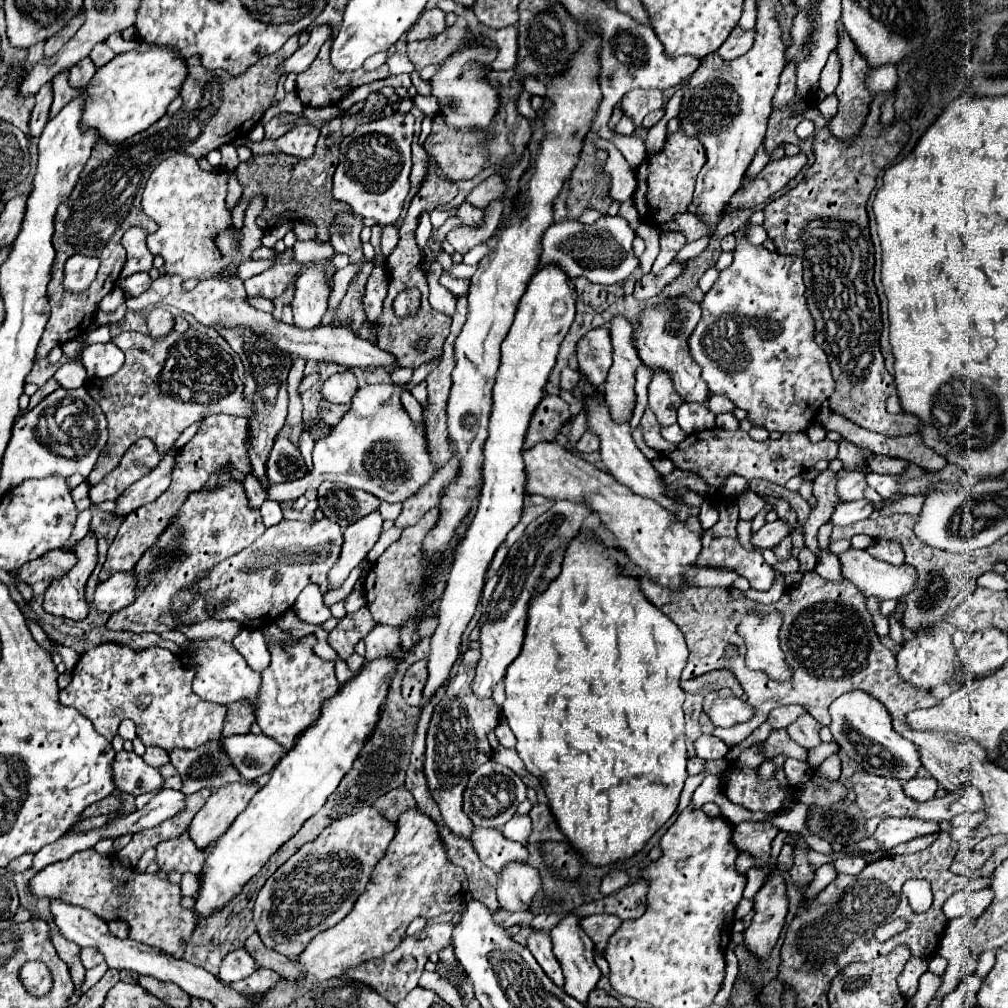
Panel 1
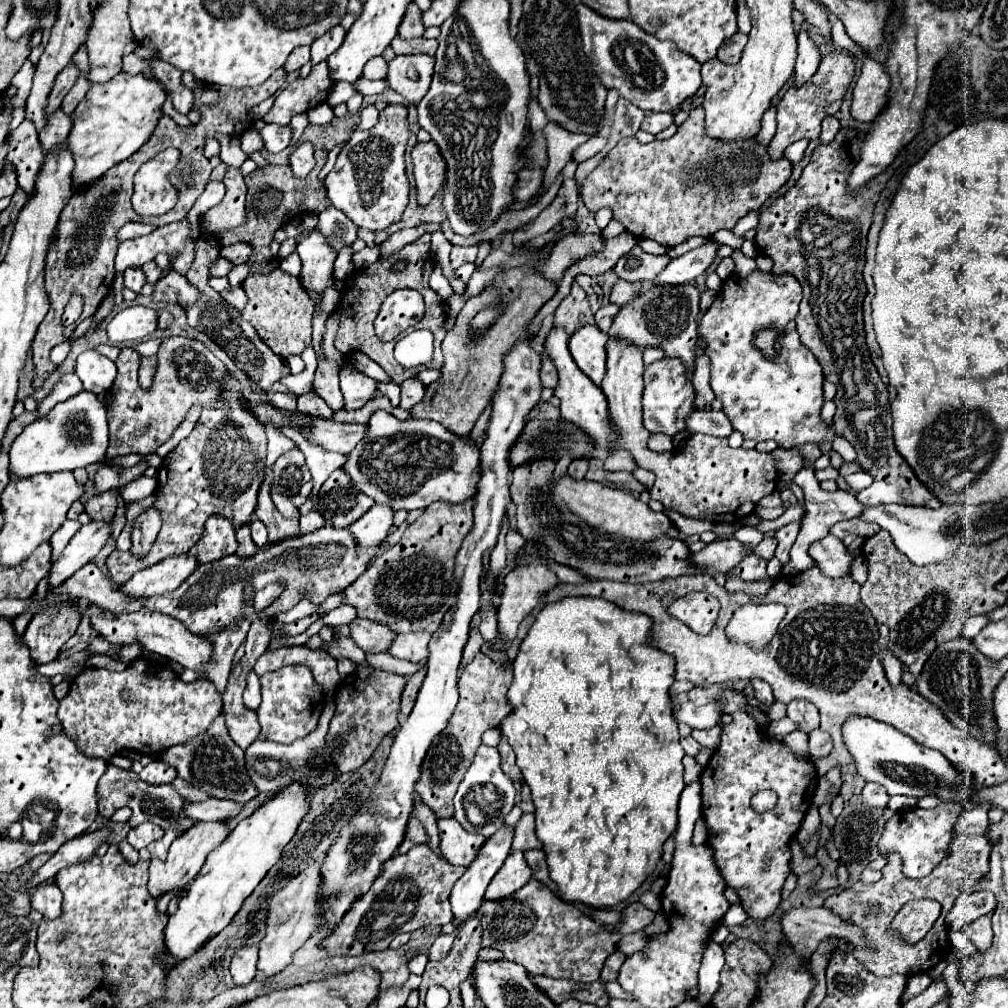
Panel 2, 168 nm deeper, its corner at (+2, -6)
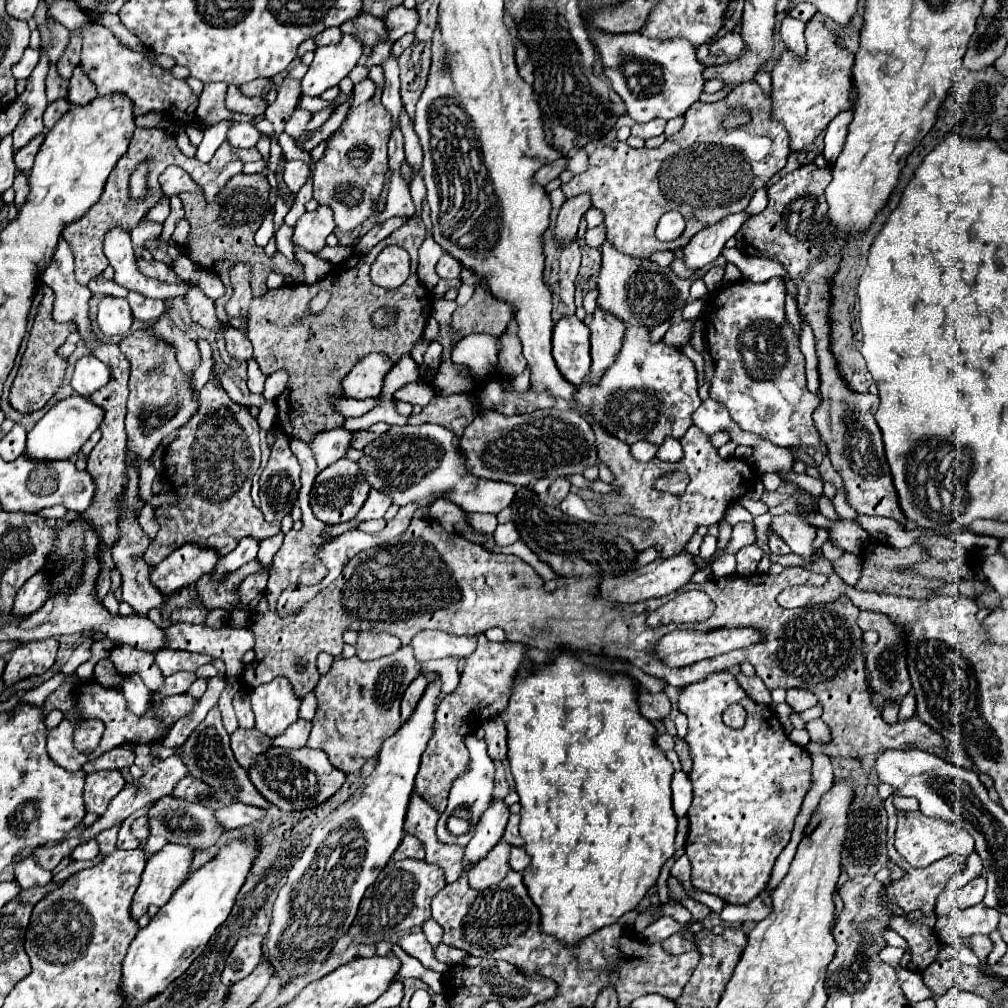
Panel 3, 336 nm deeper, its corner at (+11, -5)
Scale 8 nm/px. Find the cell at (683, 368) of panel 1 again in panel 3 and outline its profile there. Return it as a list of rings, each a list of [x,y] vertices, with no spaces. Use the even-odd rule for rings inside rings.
[[[608,242],[602,244],[602,268],[598,276],[598,288],[600,288],[598,306],[604,312],[610,312],[618,320],[622,320],[624,324],[654,328],[670,320],[676,310],[686,306],[690,296],[690,284],[692,280],[678,278],[668,268],[660,268],[650,260],[624,256],[616,252],[616,248],[612,248],[612,244]]]

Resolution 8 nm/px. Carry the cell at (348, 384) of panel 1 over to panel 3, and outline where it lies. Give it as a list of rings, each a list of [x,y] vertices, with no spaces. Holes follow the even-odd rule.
[[[372,354],[364,356],[356,368],[352,368],[344,380],[342,380],[342,392],[346,398],[366,400],[366,398],[378,398],[382,390],[384,374],[392,368],[392,362],[388,356]]]

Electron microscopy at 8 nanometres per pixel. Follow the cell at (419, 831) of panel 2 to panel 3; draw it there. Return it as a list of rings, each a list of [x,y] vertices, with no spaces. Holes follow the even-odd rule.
[[[406,834],[400,848],[394,852],[394,860],[404,860],[404,858],[424,858],[424,846],[412,834]]]

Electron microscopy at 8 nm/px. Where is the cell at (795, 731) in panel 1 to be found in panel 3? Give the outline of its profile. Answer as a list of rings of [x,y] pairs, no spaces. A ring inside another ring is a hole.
[[[788,690],[786,692],[786,704],[788,706],[792,706],[792,710],[794,712],[802,712],[802,710],[806,710],[806,708],[810,708],[810,706],[816,706],[816,696],[812,696],[810,692],[804,692],[804,690]]]

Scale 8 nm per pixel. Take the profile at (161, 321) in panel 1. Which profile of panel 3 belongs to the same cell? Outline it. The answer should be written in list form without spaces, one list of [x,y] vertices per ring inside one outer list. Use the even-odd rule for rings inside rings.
[[[104,298],[98,306],[98,326],[102,336],[124,336],[130,332],[130,326],[134,322],[132,310],[128,300],[124,298]]]

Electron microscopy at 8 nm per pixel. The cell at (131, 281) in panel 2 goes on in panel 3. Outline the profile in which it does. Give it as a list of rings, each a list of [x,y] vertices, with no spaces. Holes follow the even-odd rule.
[[[112,228],[104,240],[104,254],[108,256],[112,268],[116,270],[114,274],[114,282],[120,284],[126,290],[134,290],[140,292],[148,298],[172,298],[172,296],[182,296],[184,288],[182,284],[174,284],[168,286],[164,282],[146,278],[138,266],[136,266],[136,258],[134,258],[134,248],[130,242],[130,234],[122,228]]]

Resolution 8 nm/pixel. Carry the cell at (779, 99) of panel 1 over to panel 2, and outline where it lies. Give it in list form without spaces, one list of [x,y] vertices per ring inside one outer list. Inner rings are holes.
[[[801,29],[797,33],[797,41],[799,41],[799,47],[797,47],[797,63],[795,63],[795,81],[793,83],[799,87],[815,75],[819,61],[821,61],[821,53],[805,29]]]

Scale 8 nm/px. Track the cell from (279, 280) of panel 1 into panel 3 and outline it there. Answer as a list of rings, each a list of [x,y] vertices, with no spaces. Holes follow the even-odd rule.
[[[180,254],[175,262],[173,262],[172,266],[181,279],[196,283],[202,273],[202,270],[194,269],[197,268],[196,265],[187,258],[187,256]]]

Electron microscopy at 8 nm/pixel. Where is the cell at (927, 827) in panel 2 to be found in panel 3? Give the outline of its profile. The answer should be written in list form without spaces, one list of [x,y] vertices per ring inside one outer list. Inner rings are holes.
[[[898,810],[898,828],[896,828],[896,850],[908,860],[912,868],[926,868],[928,864],[944,858],[946,854],[962,854],[968,856],[974,850],[974,840],[968,832],[962,828],[954,826],[952,822],[940,820],[940,818],[930,818],[922,814],[920,810],[916,812],[902,812]]]

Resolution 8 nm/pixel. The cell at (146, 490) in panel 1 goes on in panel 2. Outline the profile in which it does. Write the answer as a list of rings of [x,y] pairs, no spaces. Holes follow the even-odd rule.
[[[91,521],[91,523],[83,525],[71,537],[69,545],[59,555],[59,559],[53,561],[53,567],[47,575],[49,591],[57,589],[57,585],[61,585],[61,581],[65,581],[65,577],[71,577],[77,569],[81,569],[81,565],[89,563],[105,545],[109,533],[111,533],[111,525],[105,525],[103,521],[99,521],[99,523]]]

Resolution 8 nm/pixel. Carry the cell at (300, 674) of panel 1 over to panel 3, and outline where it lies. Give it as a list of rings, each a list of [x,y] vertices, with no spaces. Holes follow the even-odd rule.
[[[276,676],[272,682],[252,688],[250,702],[256,716],[256,728],[264,736],[276,738],[298,720],[300,698],[284,676]]]

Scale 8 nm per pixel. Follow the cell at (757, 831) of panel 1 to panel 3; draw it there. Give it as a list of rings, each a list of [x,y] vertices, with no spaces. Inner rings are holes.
[[[714,672],[712,676],[686,686],[678,698],[678,710],[688,716],[686,742],[690,744],[690,756],[694,762],[688,774],[694,788],[694,800],[688,810],[690,832],[686,840],[686,854],[692,864],[692,886],[696,890],[716,894],[728,904],[748,904],[766,890],[774,862],[790,842],[794,818],[810,788],[810,752],[794,744],[784,734],[774,710],[752,702],[728,672]],[[730,704],[742,704],[748,712],[746,724],[740,730],[732,730],[722,724],[722,712]]]

